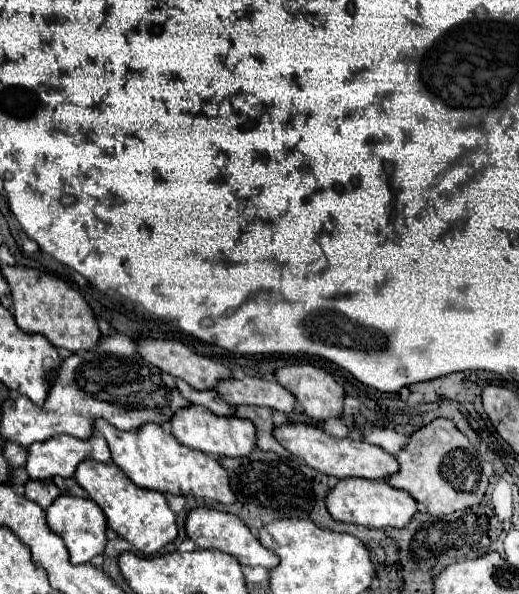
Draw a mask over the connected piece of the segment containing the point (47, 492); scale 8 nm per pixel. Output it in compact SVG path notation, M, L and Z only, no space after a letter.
M26 481L24 485L24 497L38 503L42 509L48 509L48 505L60 495L58 487L54 485L54 481Z

